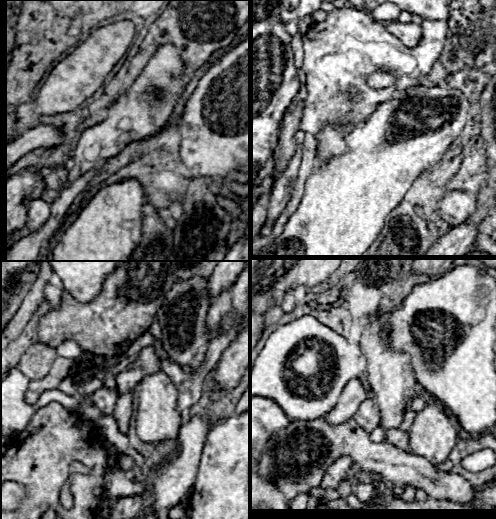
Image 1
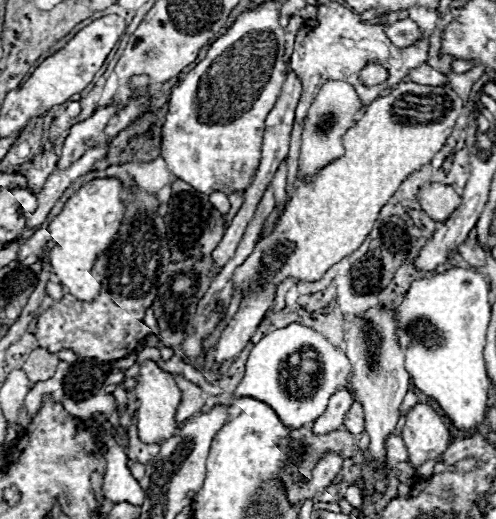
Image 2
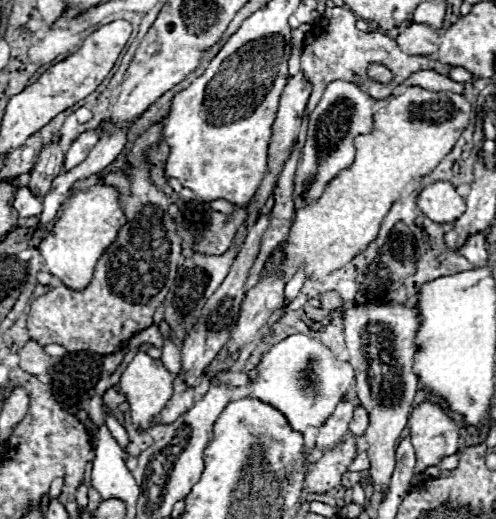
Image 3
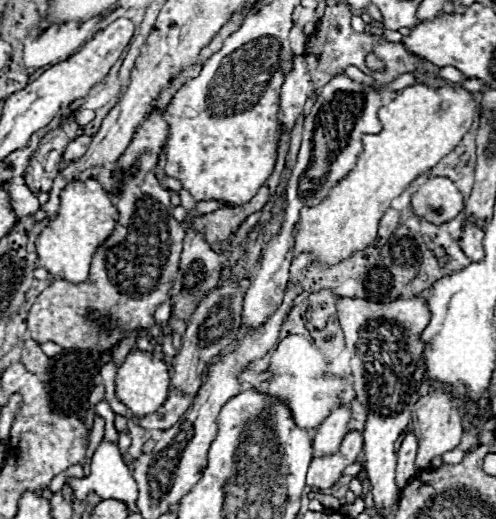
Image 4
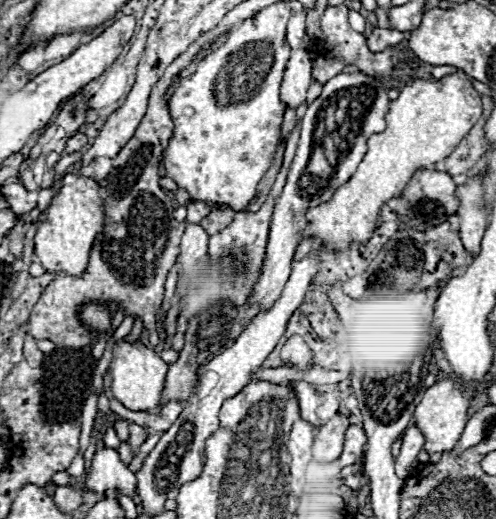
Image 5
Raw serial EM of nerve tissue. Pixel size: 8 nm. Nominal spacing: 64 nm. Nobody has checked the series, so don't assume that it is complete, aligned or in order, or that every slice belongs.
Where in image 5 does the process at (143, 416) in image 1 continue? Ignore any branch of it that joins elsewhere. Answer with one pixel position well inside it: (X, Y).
(137, 376)

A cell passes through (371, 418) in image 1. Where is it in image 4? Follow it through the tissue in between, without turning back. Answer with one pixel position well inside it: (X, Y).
(359, 419)

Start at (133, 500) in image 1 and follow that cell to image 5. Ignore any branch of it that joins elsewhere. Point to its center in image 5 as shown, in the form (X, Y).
(106, 516)

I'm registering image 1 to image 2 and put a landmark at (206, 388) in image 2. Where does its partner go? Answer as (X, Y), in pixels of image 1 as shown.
(202, 384)

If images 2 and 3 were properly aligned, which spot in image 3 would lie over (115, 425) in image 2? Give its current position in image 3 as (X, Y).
(109, 419)

